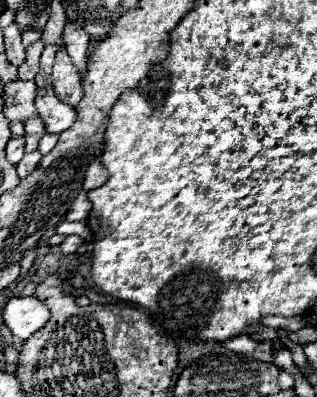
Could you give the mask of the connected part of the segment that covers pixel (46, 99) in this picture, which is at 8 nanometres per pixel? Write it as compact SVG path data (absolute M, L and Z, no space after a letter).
M61 43L49 44L45 46L45 51L41 55L41 69L35 77L37 83L37 113L41 113L41 119L47 125L47 133L63 133L69 129L75 121L75 109L65 105L63 101L57 101L53 85L51 85L51 67L55 61L55 55Z

